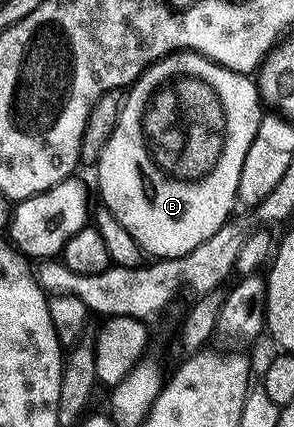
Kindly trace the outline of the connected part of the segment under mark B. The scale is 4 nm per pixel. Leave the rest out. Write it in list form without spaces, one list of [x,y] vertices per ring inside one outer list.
[[[184,52],[171,54],[168,58],[162,58],[157,65],[150,66],[135,81],[135,85],[126,91],[125,97],[121,102],[115,131],[109,144],[105,144],[105,152],[97,167],[99,190],[103,193],[102,205],[126,228],[129,236],[133,236],[133,240],[143,250],[144,255],[155,260],[184,258],[187,254],[192,254],[197,248],[201,248],[201,244],[205,244],[210,238],[217,236],[217,232],[224,230],[228,225],[226,222],[231,218],[231,213],[236,213],[237,188],[241,184],[241,172],[245,168],[245,156],[249,156],[249,147],[253,144],[253,136],[257,136],[257,128],[261,128],[261,120],[265,113],[265,107],[259,97],[259,87],[246,74],[226,70],[223,66],[217,65],[216,62],[202,58],[199,54]]]

